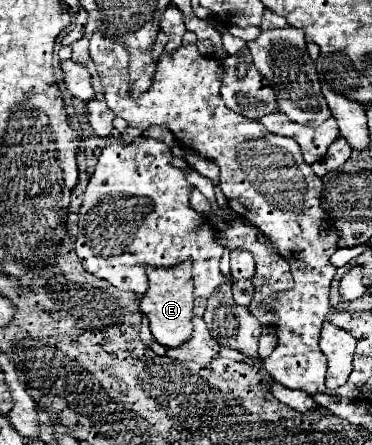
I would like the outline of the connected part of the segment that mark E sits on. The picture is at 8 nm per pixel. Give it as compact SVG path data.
M184 261L184 263L180 263L176 267L168 267L168 269L156 269L156 267L146 269L150 289L140 303L140 311L144 315L148 315L152 335L164 347L180 347L194 333L194 325L192 325L194 283L192 283L192 271L190 269L192 269L190 261Z

